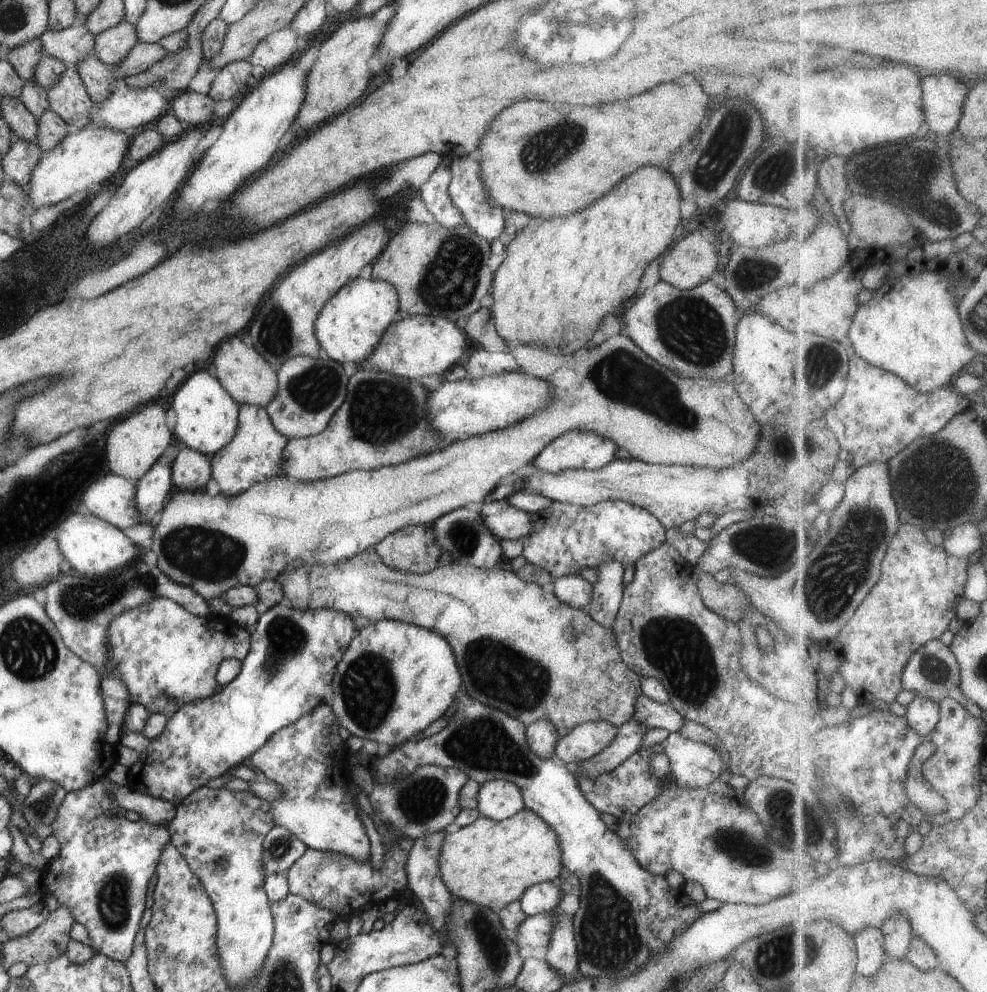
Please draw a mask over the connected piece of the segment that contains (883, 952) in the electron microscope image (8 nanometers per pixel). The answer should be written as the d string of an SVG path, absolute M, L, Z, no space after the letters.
M871 927L856 934L859 950L859 974L876 976L887 964L887 936L883 929Z

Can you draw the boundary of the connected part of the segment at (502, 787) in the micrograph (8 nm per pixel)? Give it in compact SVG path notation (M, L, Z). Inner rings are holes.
M492 779L480 785L477 809L483 817L503 821L524 808L521 790L513 782Z

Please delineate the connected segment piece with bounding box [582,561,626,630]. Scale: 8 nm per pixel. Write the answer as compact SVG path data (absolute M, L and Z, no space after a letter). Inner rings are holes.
M608 561L602 563L598 569L598 581L593 584L591 601L582 609L587 612L594 622L606 630L612 630L615 616L621 607L624 585L624 563Z

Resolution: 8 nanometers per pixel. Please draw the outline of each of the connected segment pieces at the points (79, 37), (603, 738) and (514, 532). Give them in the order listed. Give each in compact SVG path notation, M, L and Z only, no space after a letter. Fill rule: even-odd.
M76 25L64 30L53 31L48 29L39 38L46 54L61 60L67 68L77 66L87 59L95 47L95 35L86 25Z
M588 721L559 737L555 753L570 764L591 759L615 740L619 728L606 721Z
M507 500L484 501L480 514L488 530L500 541L517 539L530 534L533 520L527 513L511 506Z

